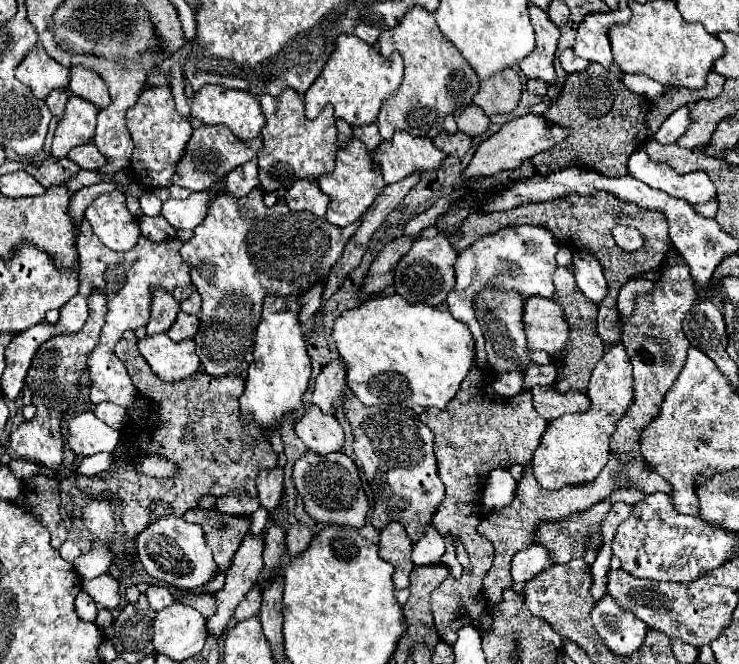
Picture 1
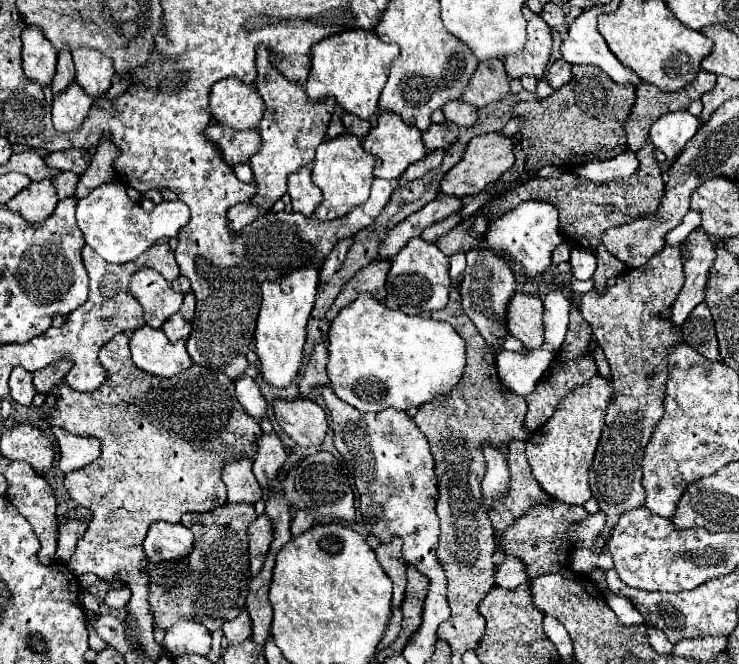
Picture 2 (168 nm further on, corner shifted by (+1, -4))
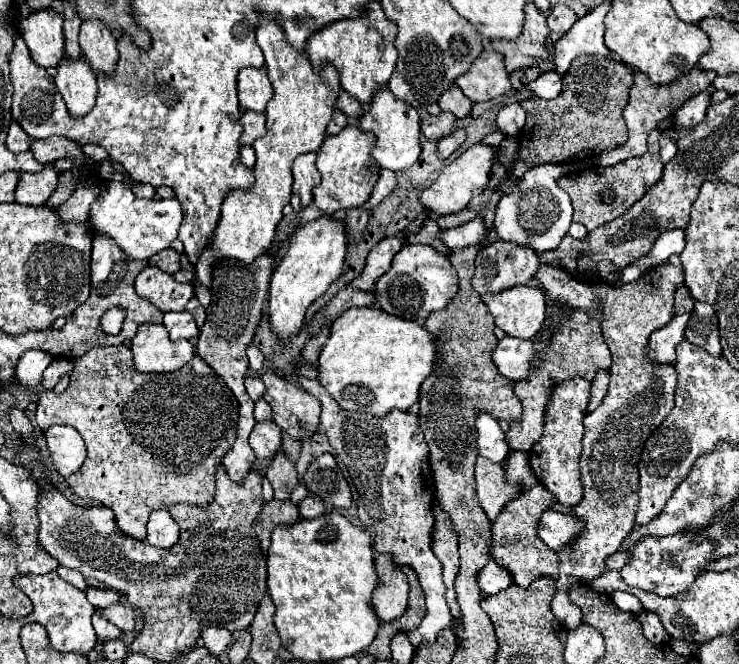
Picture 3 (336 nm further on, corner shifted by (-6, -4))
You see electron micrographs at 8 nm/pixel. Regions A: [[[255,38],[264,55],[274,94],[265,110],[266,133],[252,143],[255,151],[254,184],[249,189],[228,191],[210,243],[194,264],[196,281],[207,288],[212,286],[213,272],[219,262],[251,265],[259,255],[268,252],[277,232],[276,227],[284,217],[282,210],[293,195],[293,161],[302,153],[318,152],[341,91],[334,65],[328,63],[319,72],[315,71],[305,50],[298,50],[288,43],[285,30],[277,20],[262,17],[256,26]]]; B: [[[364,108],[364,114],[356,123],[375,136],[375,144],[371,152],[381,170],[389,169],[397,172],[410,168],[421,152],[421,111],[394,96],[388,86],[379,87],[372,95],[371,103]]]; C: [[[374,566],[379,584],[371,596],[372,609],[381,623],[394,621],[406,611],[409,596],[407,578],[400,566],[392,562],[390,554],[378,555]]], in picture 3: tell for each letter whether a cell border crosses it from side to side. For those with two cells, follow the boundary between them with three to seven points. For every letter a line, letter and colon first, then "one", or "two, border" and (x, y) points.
A: one
B: one
C: one

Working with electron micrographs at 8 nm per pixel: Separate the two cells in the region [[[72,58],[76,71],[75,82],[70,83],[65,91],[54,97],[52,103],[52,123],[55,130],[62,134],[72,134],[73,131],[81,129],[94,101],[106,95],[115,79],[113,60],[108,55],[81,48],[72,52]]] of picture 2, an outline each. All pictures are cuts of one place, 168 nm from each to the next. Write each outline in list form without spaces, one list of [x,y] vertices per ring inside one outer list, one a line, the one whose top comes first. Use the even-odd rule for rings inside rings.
[[[76,49],[72,52],[76,75],[75,82],[90,99],[105,96],[115,79],[113,60],[93,49]]]
[[[77,82],[54,97],[52,103],[52,123],[55,130],[62,134],[72,134],[83,126],[95,100],[90,99]]]

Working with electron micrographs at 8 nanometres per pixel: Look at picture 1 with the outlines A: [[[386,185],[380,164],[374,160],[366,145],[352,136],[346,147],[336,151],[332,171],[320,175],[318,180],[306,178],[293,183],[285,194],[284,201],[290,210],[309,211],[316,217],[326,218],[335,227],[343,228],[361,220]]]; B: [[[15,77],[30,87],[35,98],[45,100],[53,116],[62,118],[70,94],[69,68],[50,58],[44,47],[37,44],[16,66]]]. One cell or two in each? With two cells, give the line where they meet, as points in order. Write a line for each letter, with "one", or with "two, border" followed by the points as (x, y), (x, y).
A: two, border (317, 180), (316, 185), (329, 198), (324, 214), (325, 217)
B: two, border (68, 86), (54, 89), (45, 100)

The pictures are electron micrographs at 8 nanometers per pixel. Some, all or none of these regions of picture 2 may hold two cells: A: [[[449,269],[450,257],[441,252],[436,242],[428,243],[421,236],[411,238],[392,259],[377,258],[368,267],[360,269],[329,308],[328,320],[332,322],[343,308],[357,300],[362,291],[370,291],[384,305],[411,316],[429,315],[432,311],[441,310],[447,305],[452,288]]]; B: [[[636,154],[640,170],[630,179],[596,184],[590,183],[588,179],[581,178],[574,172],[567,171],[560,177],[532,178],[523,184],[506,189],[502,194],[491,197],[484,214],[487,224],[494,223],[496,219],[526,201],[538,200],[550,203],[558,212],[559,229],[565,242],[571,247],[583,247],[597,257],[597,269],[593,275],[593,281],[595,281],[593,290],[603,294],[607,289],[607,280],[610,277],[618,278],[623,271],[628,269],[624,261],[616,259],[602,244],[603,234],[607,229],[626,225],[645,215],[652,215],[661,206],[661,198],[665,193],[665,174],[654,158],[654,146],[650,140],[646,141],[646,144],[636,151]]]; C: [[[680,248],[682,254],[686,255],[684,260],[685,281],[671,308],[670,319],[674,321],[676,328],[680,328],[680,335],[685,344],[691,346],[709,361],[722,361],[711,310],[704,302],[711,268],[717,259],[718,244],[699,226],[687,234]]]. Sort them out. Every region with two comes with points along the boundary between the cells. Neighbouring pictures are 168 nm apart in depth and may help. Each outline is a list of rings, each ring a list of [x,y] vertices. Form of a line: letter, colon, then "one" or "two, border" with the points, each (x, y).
A: two, border (390, 260), (385, 280), (386, 295), (384, 302)
B: one
C: two, border (704, 302), (701, 302), (684, 319), (680, 324), (680, 328)

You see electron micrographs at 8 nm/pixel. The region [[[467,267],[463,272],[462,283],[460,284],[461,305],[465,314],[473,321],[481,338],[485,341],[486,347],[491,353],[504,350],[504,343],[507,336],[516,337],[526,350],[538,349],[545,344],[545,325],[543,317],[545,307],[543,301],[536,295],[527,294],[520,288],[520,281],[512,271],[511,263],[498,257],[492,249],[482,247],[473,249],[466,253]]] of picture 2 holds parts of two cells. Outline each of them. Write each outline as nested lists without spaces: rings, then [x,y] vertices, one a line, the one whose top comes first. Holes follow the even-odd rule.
[[[482,247],[466,253],[467,267],[460,284],[461,305],[465,314],[473,321],[486,347],[491,353],[504,350],[509,330],[506,327],[507,305],[512,301],[520,281],[512,271],[511,263],[498,257],[492,249]]]
[[[520,288],[507,305],[506,314],[509,336],[516,337],[527,351],[545,344],[545,307],[541,298],[527,294]]]

